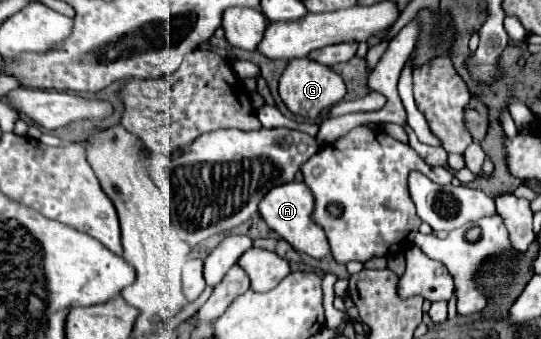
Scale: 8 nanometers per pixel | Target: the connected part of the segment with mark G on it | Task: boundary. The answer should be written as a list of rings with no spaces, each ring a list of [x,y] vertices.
[[[291,59],[285,73],[279,79],[279,95],[293,115],[317,117],[321,111],[331,109],[335,103],[343,99],[345,83],[337,73],[333,73],[329,67],[321,63],[313,63],[309,59]]]

